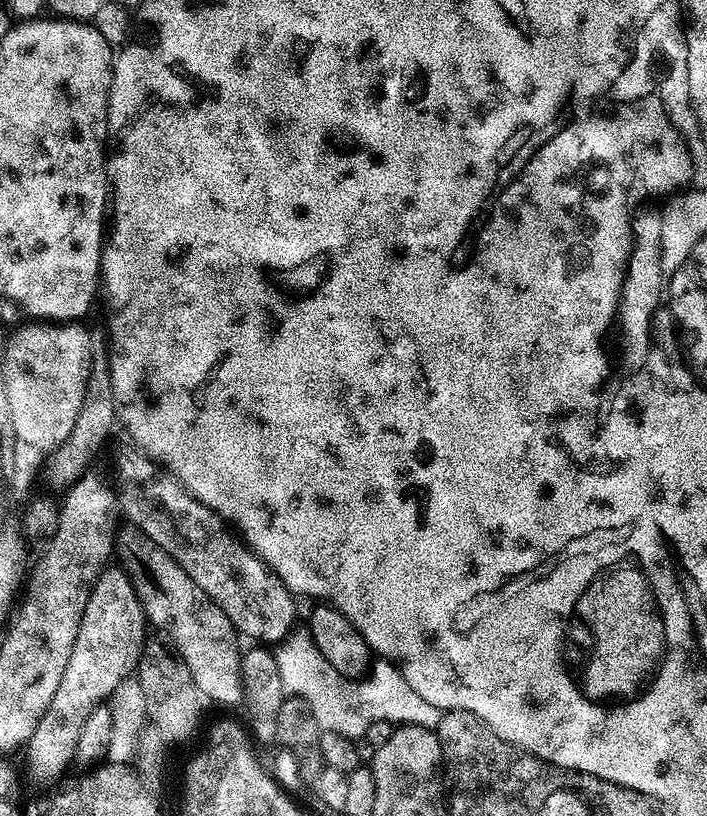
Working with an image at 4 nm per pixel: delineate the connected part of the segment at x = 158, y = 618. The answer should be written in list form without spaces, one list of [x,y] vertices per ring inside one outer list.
[[[132,530],[125,538],[124,544],[132,555],[130,575],[136,592],[140,595],[140,605],[144,607],[147,623],[151,627],[153,624],[154,627],[161,628],[173,640],[171,643],[184,665],[190,670],[190,678],[194,678],[194,686],[198,686],[201,696],[209,701],[217,700],[220,704],[241,703],[245,699],[243,674],[240,669],[242,647],[240,648],[241,641],[230,618],[222,614],[220,607],[199,588],[198,582],[194,582],[194,578],[190,578],[190,574],[186,574],[186,570],[182,570],[182,566],[178,566],[178,562],[174,562],[174,558],[170,558],[166,550],[162,550],[162,546],[155,544],[143,532]]]

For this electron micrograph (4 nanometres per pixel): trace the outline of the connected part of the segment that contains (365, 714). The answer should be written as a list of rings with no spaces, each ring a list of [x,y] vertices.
[[[304,630],[293,631],[287,639],[280,641],[274,653],[285,689],[301,696],[309,704],[321,729],[354,740],[365,735],[371,724],[380,724],[383,720],[389,720],[392,726],[420,724],[433,730],[438,726],[442,715],[440,709],[430,706],[426,698],[421,698],[406,683],[406,678],[402,678],[400,669],[383,658],[377,659],[376,665],[371,665],[372,676],[365,680],[352,680],[356,678],[340,672],[322,658],[322,650],[314,646],[311,636]]]

